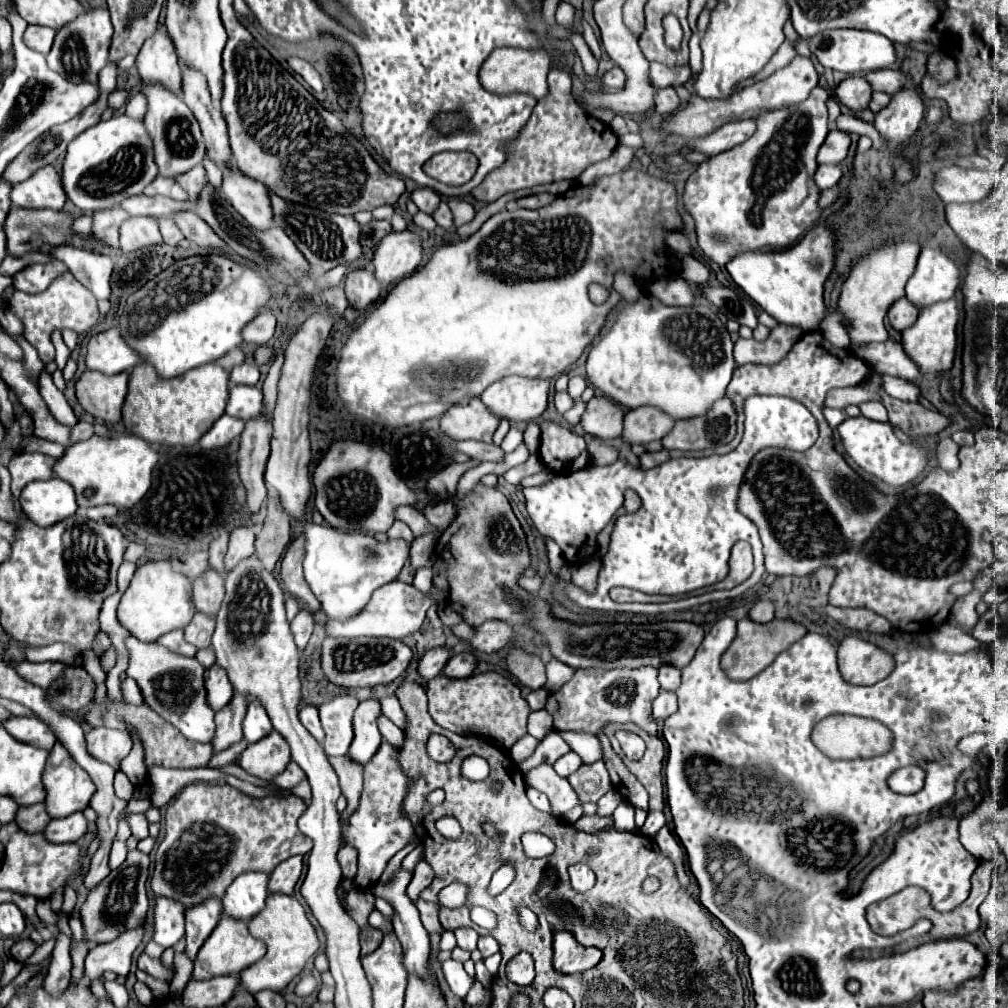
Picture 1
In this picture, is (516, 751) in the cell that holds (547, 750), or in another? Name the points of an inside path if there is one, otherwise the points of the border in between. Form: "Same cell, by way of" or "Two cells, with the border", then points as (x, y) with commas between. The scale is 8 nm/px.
Two cells, with the border (518, 765), (533, 755), (533, 752), (537, 749), (537, 746), (539, 745), (540, 741)

